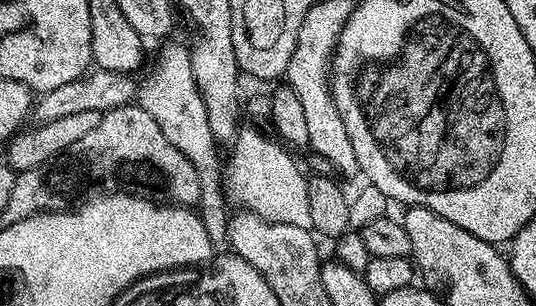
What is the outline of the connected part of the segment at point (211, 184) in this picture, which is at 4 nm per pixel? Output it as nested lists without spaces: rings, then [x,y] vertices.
[[[175,39],[165,40],[159,47],[158,61],[152,73],[137,88],[137,106],[154,118],[158,129],[166,136],[166,141],[186,154],[186,159],[194,165],[198,173],[199,201],[198,214],[206,233],[209,234],[213,252],[225,252],[228,246],[229,212],[224,205],[228,203],[223,189],[224,165],[220,163],[219,144],[210,130],[210,119],[200,90],[193,79],[193,66],[190,64],[191,48]]]

